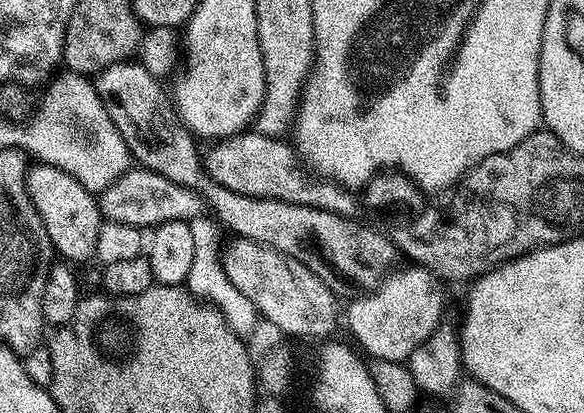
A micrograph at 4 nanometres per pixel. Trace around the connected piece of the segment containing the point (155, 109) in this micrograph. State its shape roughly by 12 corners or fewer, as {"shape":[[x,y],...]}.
{"shape":[[140,61],[92,81],[139,167],[196,191],[233,235],[299,260],[342,298],[400,255],[389,235],[212,180]]}

